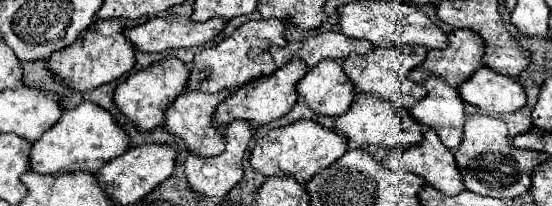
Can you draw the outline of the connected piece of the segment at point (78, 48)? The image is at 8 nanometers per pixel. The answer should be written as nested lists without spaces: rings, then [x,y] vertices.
[[[120,18],[96,20],[84,34],[78,36],[78,40],[72,46],[58,50],[54,52],[54,56],[50,56],[50,70],[80,92],[88,92],[96,86],[102,86],[120,78],[122,74],[130,72],[136,62],[134,46],[124,36],[124,30],[126,28],[122,26]]]

